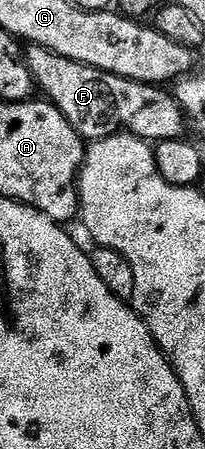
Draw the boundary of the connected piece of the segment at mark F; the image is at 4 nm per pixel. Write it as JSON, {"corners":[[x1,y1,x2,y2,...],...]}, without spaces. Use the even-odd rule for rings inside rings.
{"corners":[[29,44,26,49,32,78,41,90,45,89,47,100,66,115,66,119,85,142,91,143,116,134,132,134,149,143,175,141,186,129,184,110,175,96,156,83,131,81,104,70,95,69,64,58,44,46]]}

